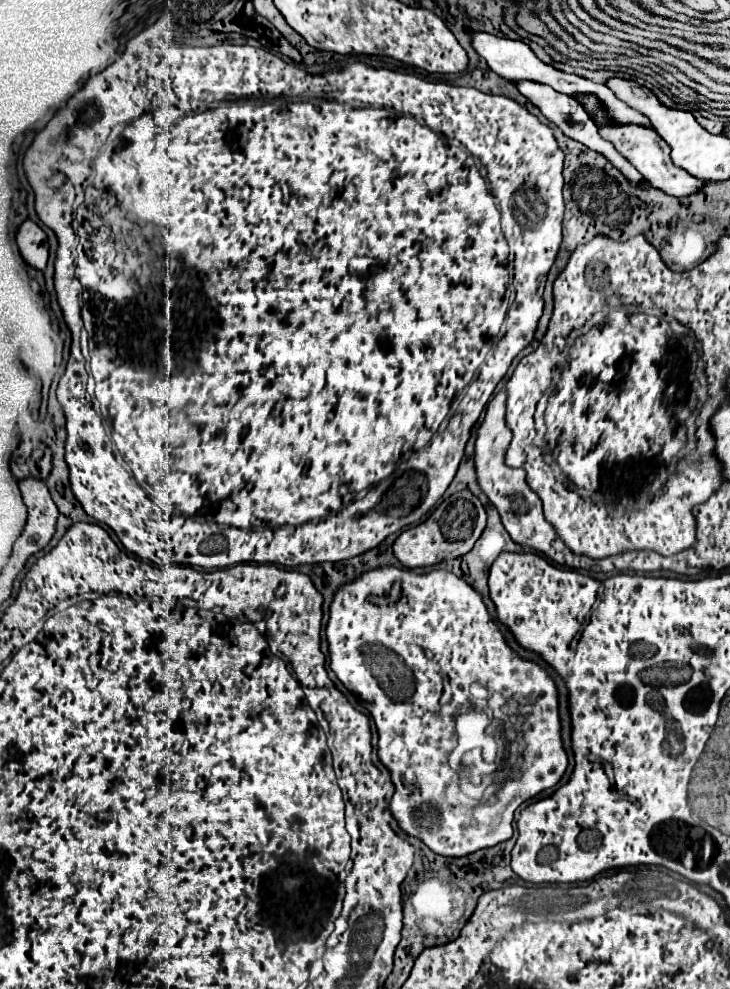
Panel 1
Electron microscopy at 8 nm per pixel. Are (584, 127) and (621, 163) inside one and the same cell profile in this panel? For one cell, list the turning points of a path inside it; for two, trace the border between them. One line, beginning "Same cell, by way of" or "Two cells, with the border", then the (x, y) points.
Same cell, by way of (598, 144)

